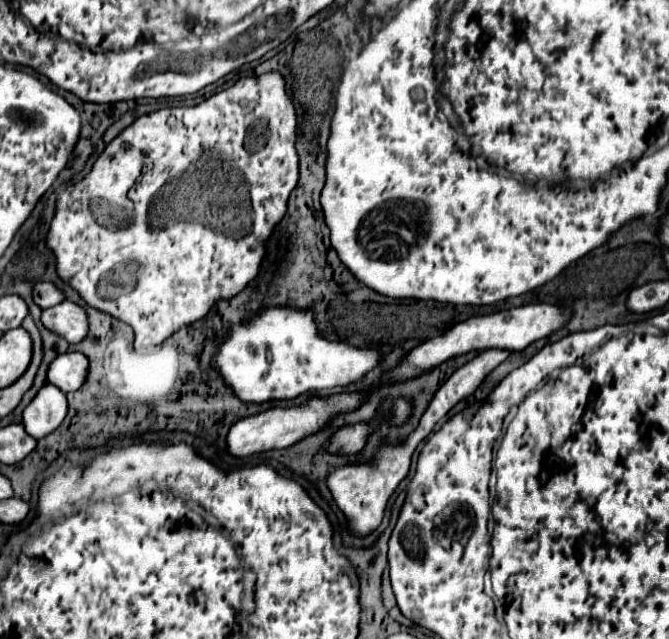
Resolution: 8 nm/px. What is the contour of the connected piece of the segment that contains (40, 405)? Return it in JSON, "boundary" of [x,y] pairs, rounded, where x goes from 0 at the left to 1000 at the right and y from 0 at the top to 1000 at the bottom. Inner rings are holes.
{"boundary":[[[64,603],[34,643],[34,665],[52,687],[79,678],[100,649],[100,621],[82,603]]]}

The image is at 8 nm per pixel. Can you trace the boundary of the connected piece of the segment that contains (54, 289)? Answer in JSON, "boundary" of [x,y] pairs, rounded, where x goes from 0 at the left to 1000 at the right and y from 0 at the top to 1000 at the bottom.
{"boundary":[[[55,443],[49,452],[49,468],[61,484],[79,480],[97,468],[97,459],[82,443]]]}

